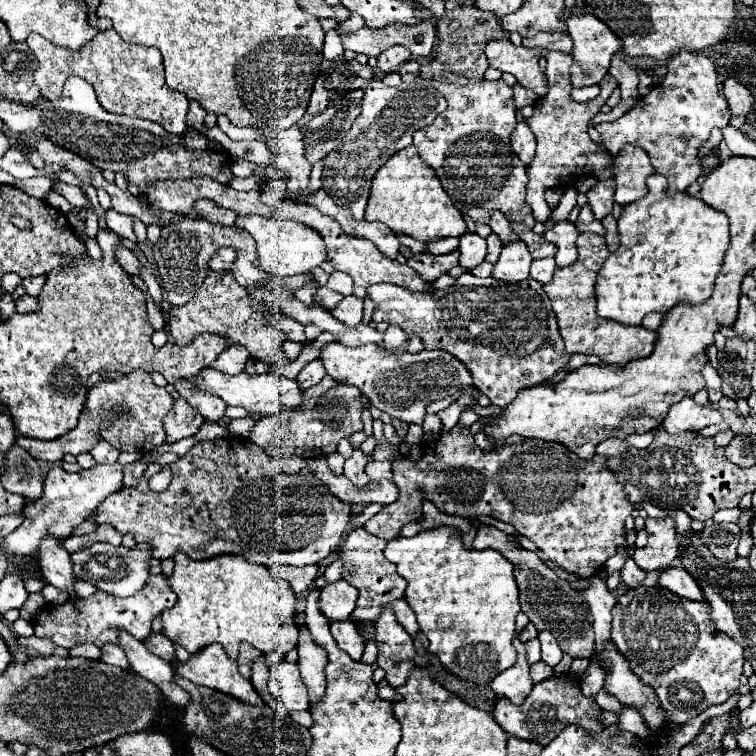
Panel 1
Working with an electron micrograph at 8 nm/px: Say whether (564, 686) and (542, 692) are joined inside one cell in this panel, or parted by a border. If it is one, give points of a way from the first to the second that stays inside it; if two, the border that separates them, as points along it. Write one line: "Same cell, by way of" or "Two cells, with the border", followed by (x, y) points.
Same cell, by way of (548, 697)

